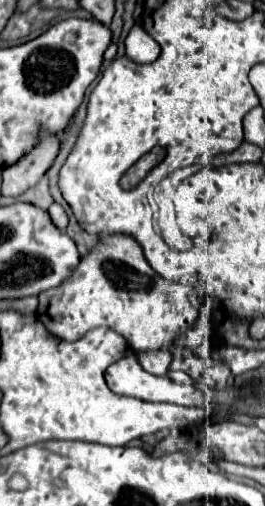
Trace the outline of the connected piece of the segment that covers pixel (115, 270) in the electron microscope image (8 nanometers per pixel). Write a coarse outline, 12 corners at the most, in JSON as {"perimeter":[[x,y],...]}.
{"perimeter":[[127,234],[103,238],[37,318],[63,340],[99,326],[135,352],[172,344],[201,294],[161,278]]}

